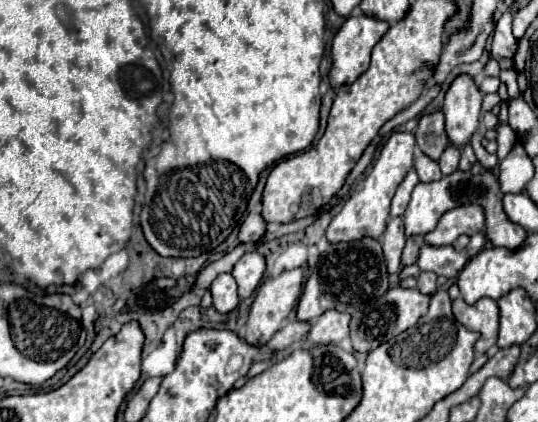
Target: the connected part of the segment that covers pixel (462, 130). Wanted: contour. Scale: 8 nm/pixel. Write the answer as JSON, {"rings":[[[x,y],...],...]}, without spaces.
{"rings":[[[467,74],[455,78],[455,82],[445,94],[443,114],[445,114],[445,132],[451,146],[455,148],[467,146],[479,126],[481,116],[481,92],[475,86],[473,78],[469,78]]]}

